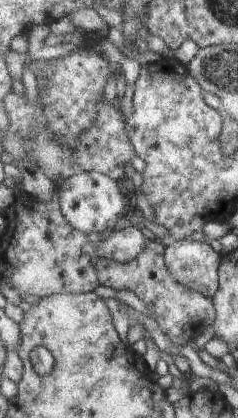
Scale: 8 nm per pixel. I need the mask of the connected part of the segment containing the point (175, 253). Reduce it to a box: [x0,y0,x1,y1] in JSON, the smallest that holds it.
[166,241,221,298]

